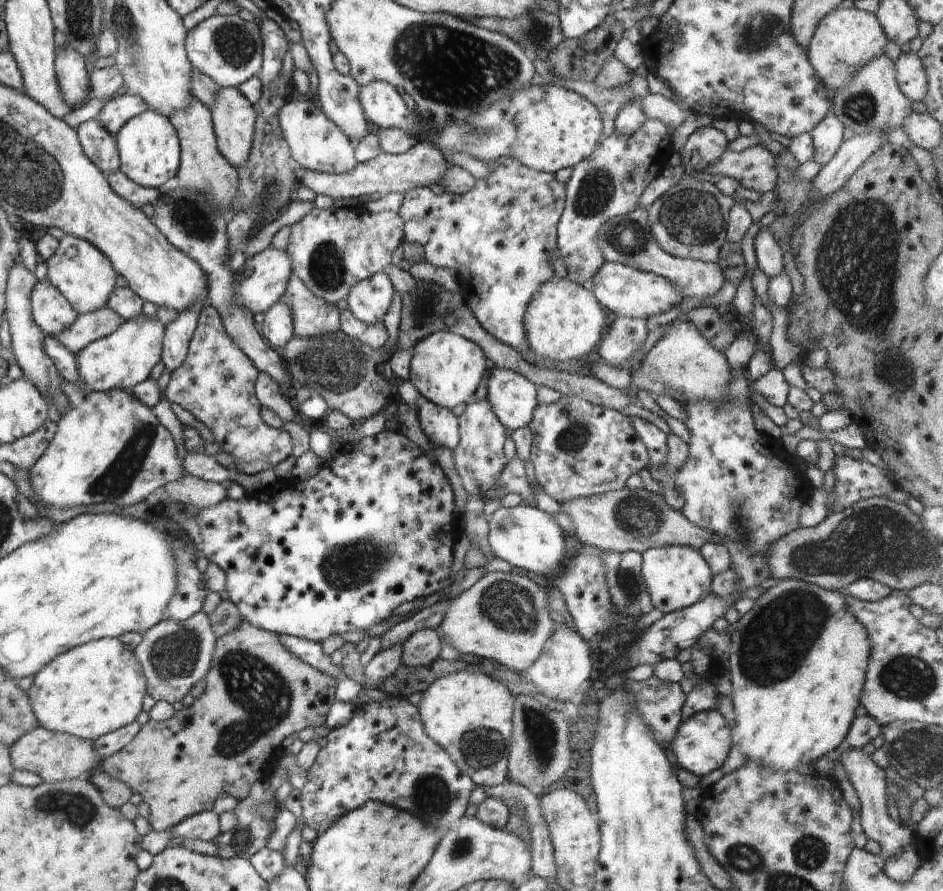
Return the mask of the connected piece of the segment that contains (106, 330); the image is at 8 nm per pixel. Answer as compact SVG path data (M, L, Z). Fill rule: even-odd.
M103 306L101 309L89 313L80 313L78 320L74 321L68 330L57 335L56 338L58 338L59 343L62 343L71 353L76 355L90 343L99 338L108 337L125 321L117 311Z

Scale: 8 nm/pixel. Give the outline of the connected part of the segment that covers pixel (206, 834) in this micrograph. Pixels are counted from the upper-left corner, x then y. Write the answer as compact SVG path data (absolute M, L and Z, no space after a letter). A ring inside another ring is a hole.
M202 811L185 818L169 828L173 837L203 841L216 841L222 833L219 827L219 815L214 811Z

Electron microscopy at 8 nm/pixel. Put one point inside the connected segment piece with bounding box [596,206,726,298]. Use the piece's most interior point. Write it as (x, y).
(626, 239)

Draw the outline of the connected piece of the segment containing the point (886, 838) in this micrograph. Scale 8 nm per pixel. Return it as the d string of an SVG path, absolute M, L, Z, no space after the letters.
M848 748L848 750L842 754L839 762L844 765L846 774L848 775L848 778L860 800L860 816L863 831L867 836L867 840L875 840L880 844L880 857L887 860L887 858L894 856L894 854L898 854L902 846L906 844L912 845L913 834L916 833L917 825L904 825L892 820L890 815L888 815L889 797L887 794L885 769L876 765L871 756L863 754L862 749Z

